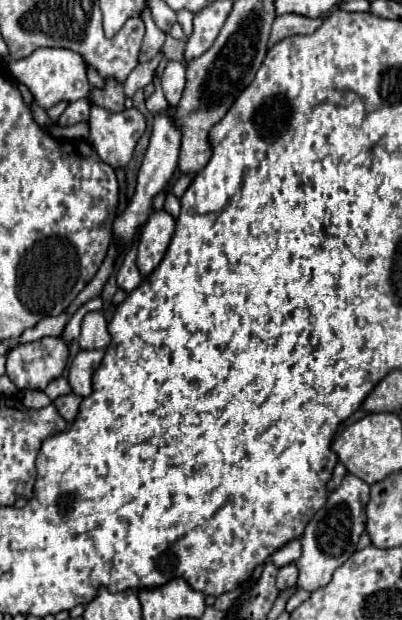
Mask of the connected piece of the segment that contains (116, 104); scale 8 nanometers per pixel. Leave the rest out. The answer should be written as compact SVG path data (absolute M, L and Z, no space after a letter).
M113 77L105 79L105 87L93 87L89 97L87 97L93 105L99 105L107 111L119 113L123 111L123 101L125 101L125 93L123 93L123 85L119 81L115 81Z

